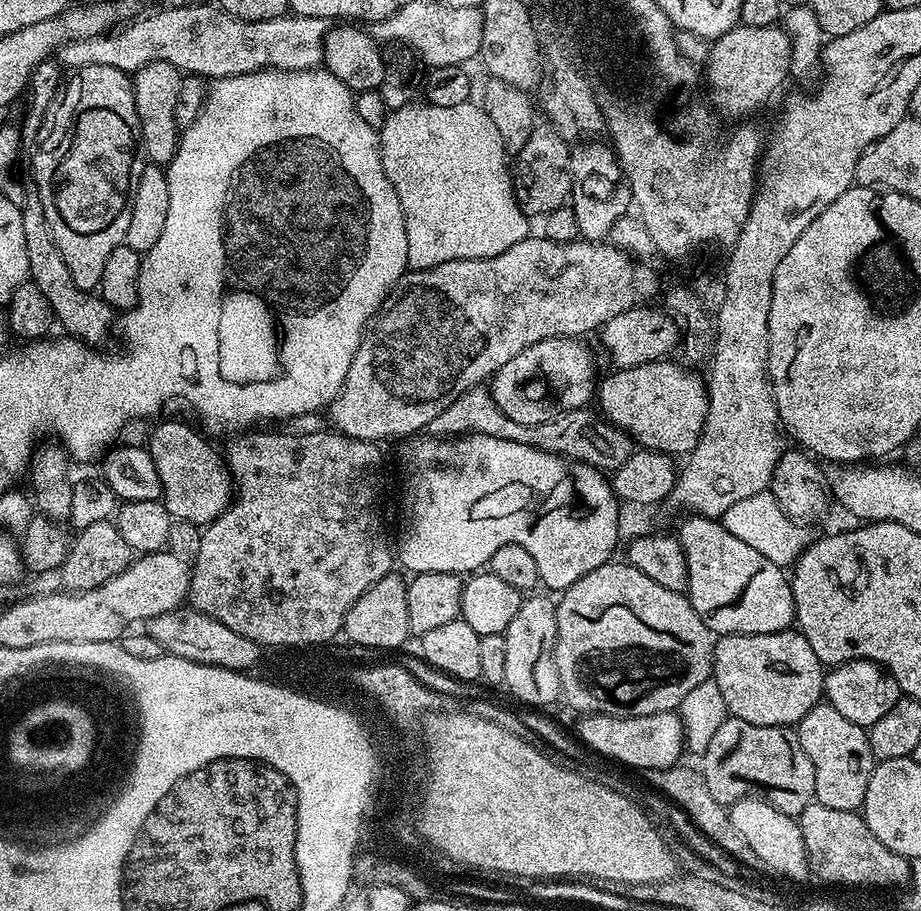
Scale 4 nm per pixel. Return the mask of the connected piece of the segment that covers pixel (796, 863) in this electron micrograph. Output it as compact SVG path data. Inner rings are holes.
M759 798L736 801L728 808L728 814L765 869L768 867L770 871L777 872L788 880L804 880L810 876L806 846L802 842L802 830L793 817L782 814L782 810Z

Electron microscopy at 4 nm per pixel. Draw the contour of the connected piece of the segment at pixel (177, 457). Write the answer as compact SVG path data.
M163 420L159 421L161 424L149 434L146 441L150 458L154 458L154 466L158 470L162 503L172 515L173 521L185 520L188 524L200 524L199 526L212 524L234 499L232 476L228 472L227 464L224 463L223 455L207 440L209 437L203 431L195 432L190 425L183 424L180 420Z

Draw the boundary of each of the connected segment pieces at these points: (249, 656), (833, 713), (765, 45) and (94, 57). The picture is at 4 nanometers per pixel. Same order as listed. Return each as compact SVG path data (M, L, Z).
M181 606L175 608L172 612L158 614L153 620L147 621L146 632L161 644L165 653L178 658L186 658L190 662L209 664L219 668L229 668L235 672L247 673L249 670L252 670L252 667L260 660L260 652L262 653L261 645L255 644L253 640L246 638L242 634L234 634L234 630L230 630L230 626L222 626L222 622L218 622L214 618L196 611L191 606Z
M819 702L798 723L798 735L806 758L814 762L815 803L830 806L830 810L855 812L863 809L866 786L874 767L868 733L850 718L838 714L834 706Z
M737 24L726 34L722 34L717 40L711 41L706 61L706 84L712 87L712 100L715 111L721 117L740 116L736 118L748 118L751 112L756 112L780 87L792 68L794 57L791 54L791 38L784 31L783 27L776 24L755 24L746 26Z
M212 4L164 8L153 16L133 19L100 36L66 42L58 50L59 63L68 70L86 66L114 66L123 72L135 74L150 62L170 62L170 66L177 68L181 74L197 72L200 76L209 76L212 82L227 76L261 72L263 68L304 72L323 65L324 39L330 24L320 16L310 18L289 14L262 22L250 22L231 16L223 8Z

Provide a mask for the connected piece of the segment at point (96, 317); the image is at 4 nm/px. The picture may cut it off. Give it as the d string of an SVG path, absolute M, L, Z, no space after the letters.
M35 186L25 187L24 205L21 207L22 230L26 233L26 258L28 259L28 274L31 283L42 290L46 302L50 302L53 317L64 327L67 335L83 340L86 344L100 346L112 328L114 309L102 299L95 291L87 292L82 286L77 286L69 268L66 258L58 250L52 237L50 222L46 222L46 210L42 210L40 195Z

